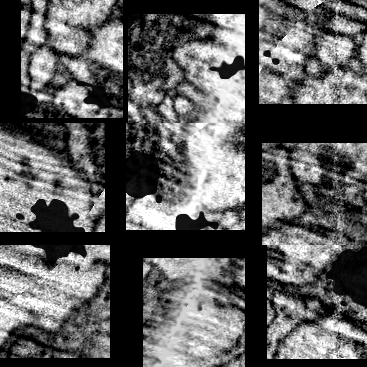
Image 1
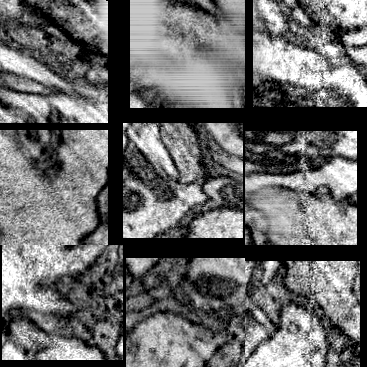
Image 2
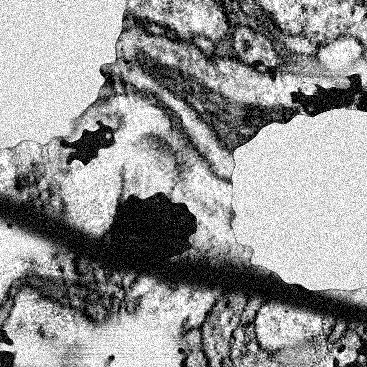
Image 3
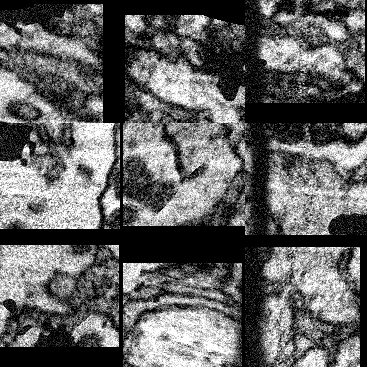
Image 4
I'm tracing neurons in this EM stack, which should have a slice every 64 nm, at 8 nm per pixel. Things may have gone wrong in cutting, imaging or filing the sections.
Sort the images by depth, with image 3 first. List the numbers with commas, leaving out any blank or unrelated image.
3, 2, 4, 1

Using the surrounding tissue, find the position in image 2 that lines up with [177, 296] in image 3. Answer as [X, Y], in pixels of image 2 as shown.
[175, 339]

